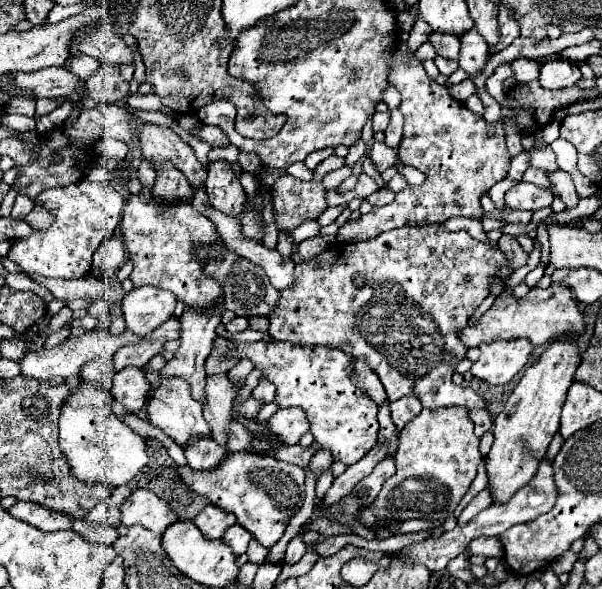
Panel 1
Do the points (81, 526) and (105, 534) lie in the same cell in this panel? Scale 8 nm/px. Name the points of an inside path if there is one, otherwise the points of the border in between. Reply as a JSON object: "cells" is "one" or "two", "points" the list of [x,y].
{"cells":"one","points":[[93,535]]}

